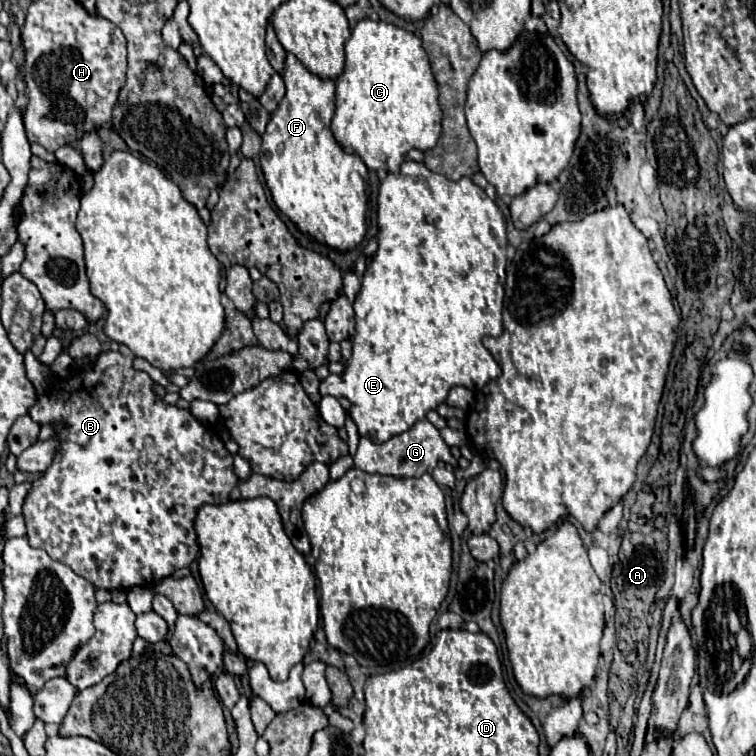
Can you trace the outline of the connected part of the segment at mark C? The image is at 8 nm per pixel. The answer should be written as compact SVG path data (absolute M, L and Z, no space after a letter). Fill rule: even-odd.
M361 19L349 41L345 43L345 69L343 73L335 79L335 115L333 115L333 121L331 121L331 131L335 135L335 139L339 141L339 145L345 149L345 151L353 151L353 153L359 153L361 159L365 161L365 165L373 171L379 171L379 169L385 169L387 173L399 173L399 165L403 163L407 151L411 149L419 149L419 151L427 151L427 149L433 149L437 145L437 139L441 135L441 107L439 107L439 89L437 89L437 83L435 83L435 77L431 73L431 65L429 65L429 59L427 59L427 53L425 49L421 47L421 39L407 31L407 29L401 29L401 27L395 27L393 23L385 23L385 21L371 21L371 19Z

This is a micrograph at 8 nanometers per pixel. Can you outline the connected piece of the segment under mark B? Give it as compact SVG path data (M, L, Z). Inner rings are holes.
M107 351L101 353L95 361L95 365L87 371L75 371L67 381L59 381L59 385L53 385L53 389L37 399L37 403L31 407L29 415L39 423L51 423L59 421L63 427L57 429L61 437L61 447L57 449L51 467L43 473L41 479L33 481L33 491L27 495L27 501L23 505L23 517L27 525L27 537L33 547L47 551L55 561L65 563L71 567L77 575L85 577L89 583L93 583L97 589L121 589L127 591L137 585L153 585L155 581L161 581L173 571L183 569L185 565L191 565L197 555L199 555L199 545L195 541L195 531L193 531L193 521L195 513L203 503L227 503L233 487L237 485L237 477L233 473L233 457L221 443L221 439L209 431L205 425L199 425L197 419L185 409L179 409L175 405L163 403L151 389L151 377L143 371L133 369L133 359L121 355L119 351Z

